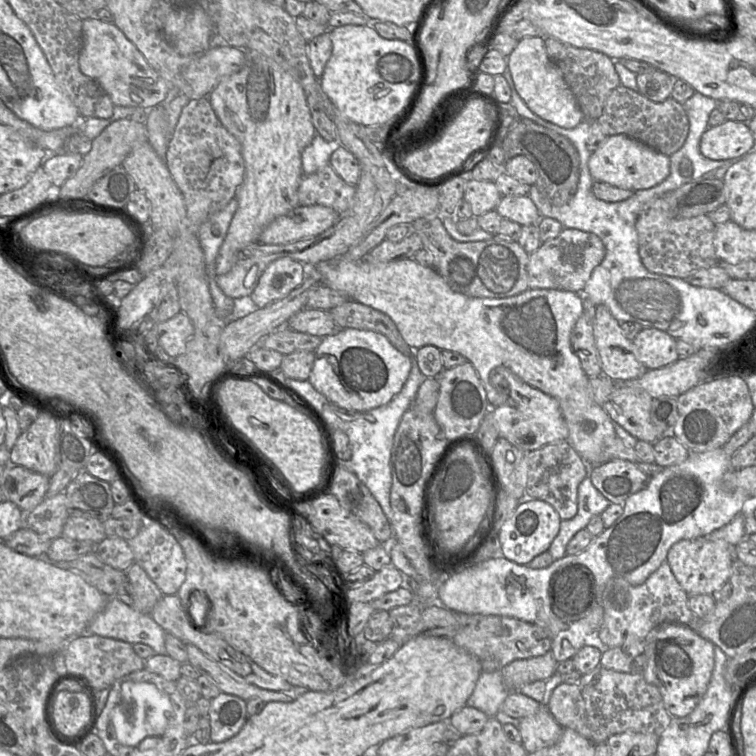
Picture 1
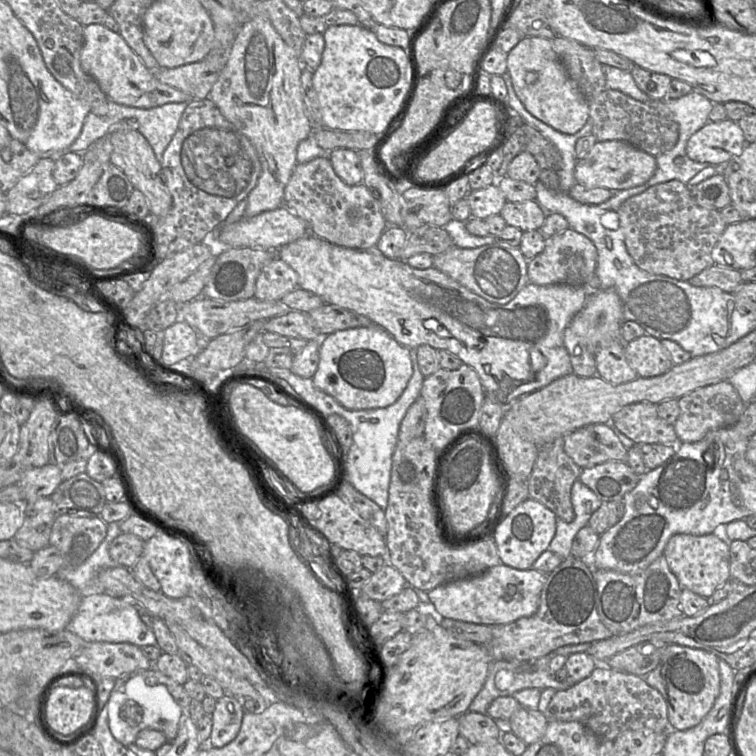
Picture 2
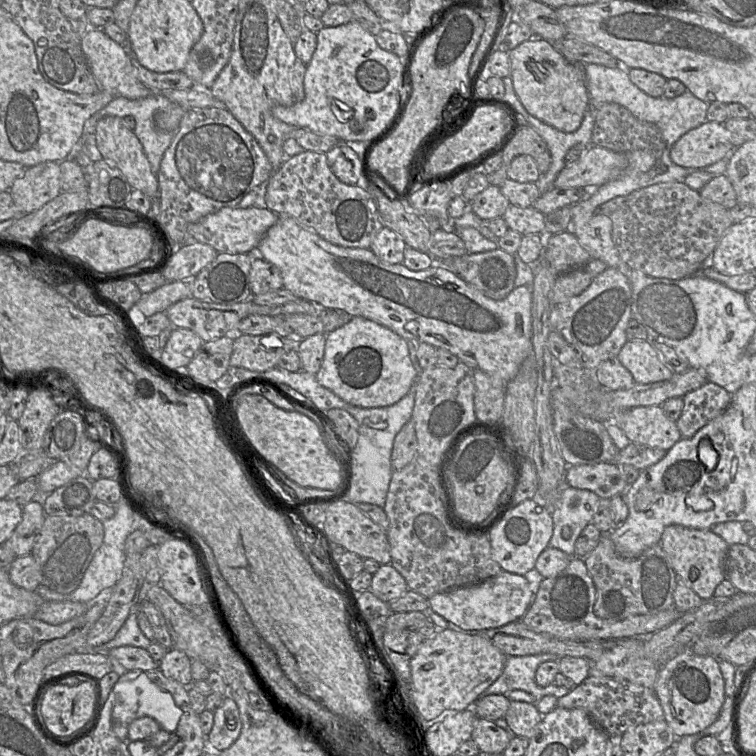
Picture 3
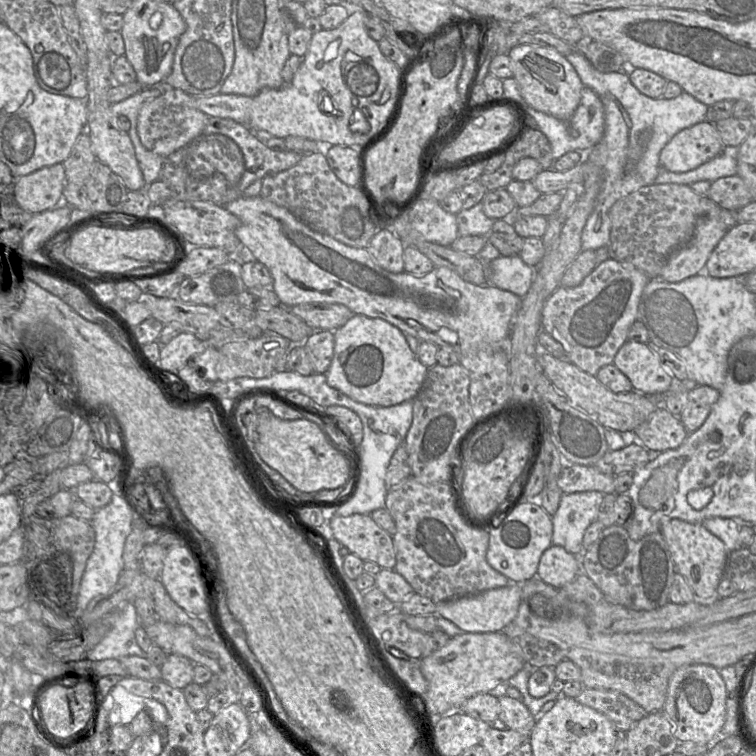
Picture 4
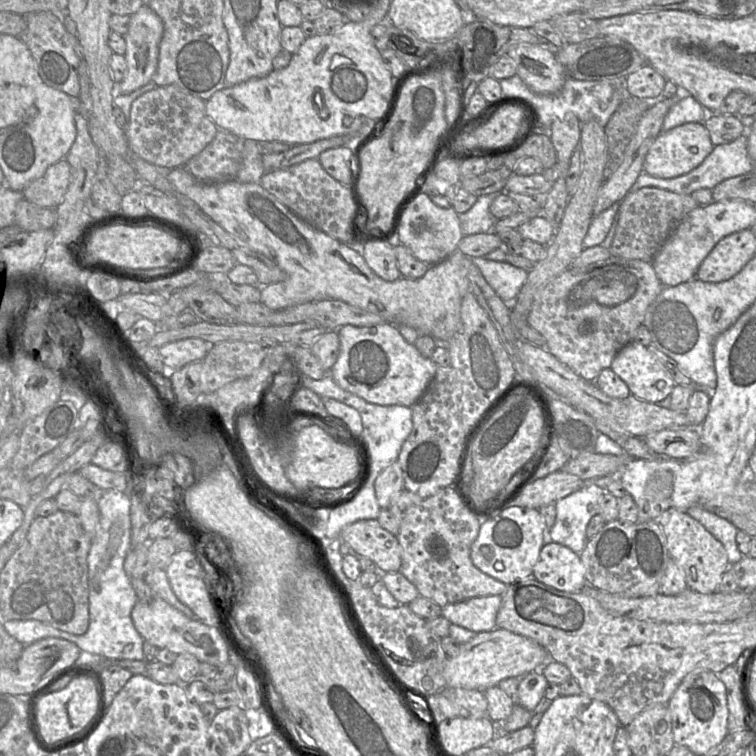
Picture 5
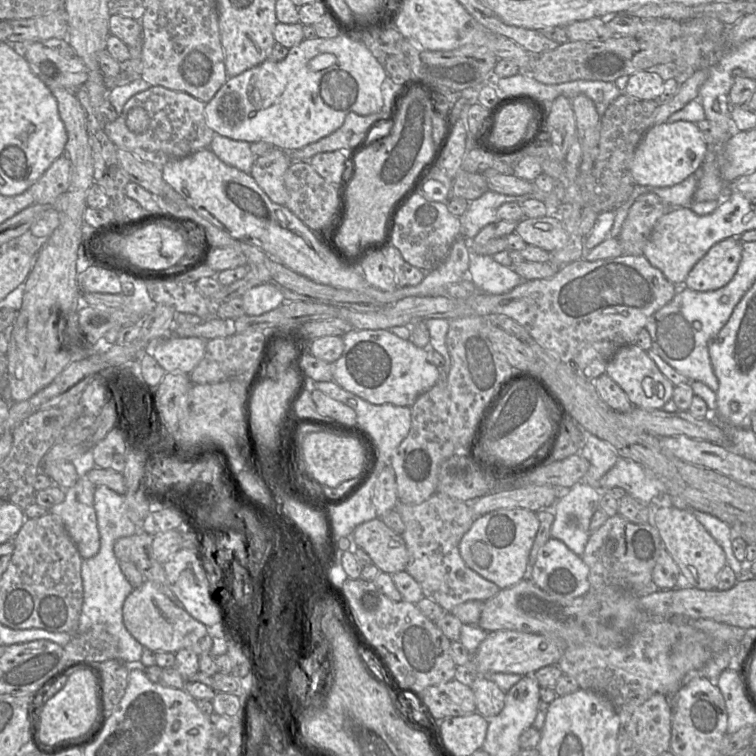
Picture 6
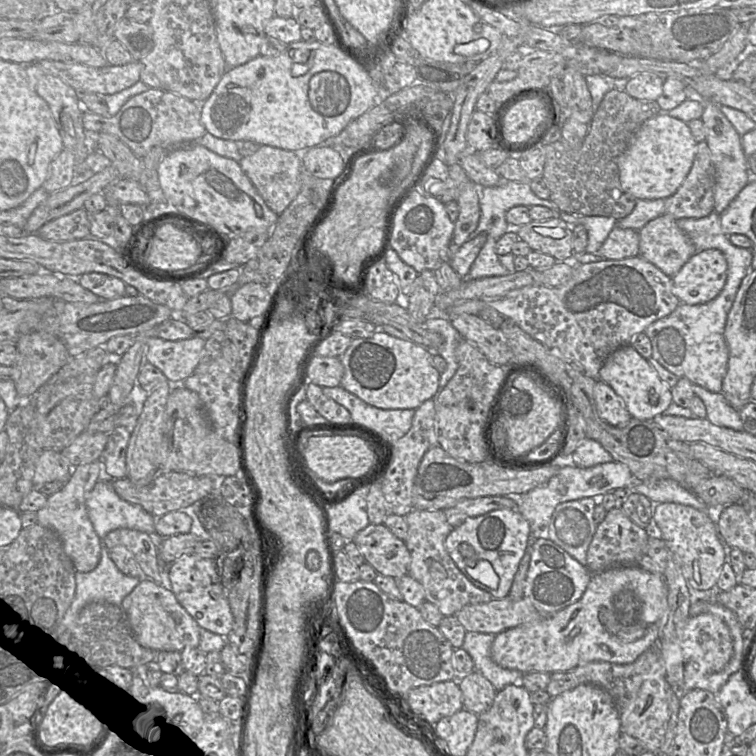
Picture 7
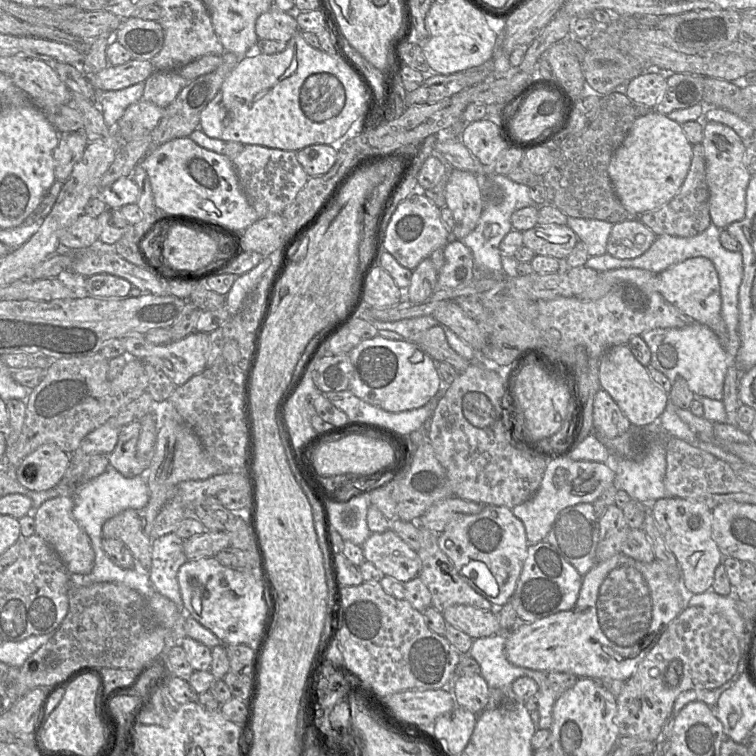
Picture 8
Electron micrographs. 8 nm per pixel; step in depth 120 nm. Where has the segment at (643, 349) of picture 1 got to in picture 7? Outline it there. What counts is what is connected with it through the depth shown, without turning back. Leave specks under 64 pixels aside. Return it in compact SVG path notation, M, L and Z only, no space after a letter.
M631 345L618 348L606 359L599 370L598 379L615 391L631 417L638 420L652 420L655 416L663 414L672 403L671 388L660 379L649 361Z

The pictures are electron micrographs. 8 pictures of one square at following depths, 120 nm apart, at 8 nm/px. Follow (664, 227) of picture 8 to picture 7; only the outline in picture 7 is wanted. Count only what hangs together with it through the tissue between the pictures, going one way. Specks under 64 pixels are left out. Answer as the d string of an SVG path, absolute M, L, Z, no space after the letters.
M705 141L697 143L692 167L679 189L665 200L665 213L675 220L699 219L714 210L715 170Z

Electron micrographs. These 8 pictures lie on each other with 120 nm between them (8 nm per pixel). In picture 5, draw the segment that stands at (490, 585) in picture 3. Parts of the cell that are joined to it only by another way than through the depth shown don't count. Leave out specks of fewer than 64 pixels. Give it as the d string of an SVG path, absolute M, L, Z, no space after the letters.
M500 595L480 596L442 607L442 616L452 624L475 633L496 627L496 616L501 606Z

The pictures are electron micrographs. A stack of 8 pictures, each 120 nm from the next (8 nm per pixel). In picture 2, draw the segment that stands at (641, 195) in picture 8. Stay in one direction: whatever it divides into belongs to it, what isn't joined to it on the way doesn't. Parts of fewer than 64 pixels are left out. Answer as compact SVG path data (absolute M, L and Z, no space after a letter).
M726 119L708 121L695 132L686 145L686 155L695 162L718 165L740 155L747 145L737 122Z

